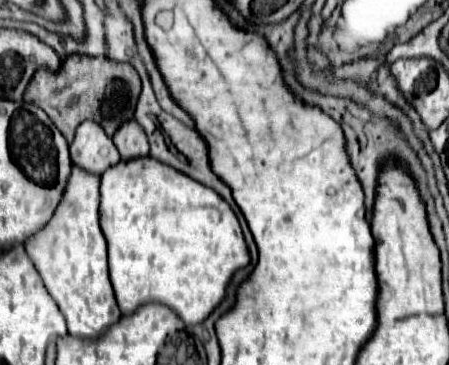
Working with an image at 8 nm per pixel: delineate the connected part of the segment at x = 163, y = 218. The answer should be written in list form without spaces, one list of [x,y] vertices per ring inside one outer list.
[[[151,156],[121,160],[103,172],[101,230],[107,238],[111,284],[123,314],[131,314],[145,302],[163,302],[173,308],[187,326],[199,324],[215,310],[219,300],[223,300],[233,272],[249,264],[247,244],[229,204],[215,190]]]

